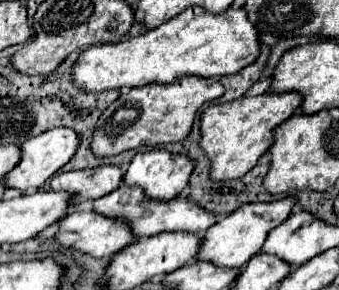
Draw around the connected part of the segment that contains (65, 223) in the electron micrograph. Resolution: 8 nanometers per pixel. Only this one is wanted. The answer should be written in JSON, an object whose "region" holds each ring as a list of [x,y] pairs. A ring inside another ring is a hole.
{"region":[[[86,201],[82,205],[78,205],[74,211],[70,211],[68,215],[64,215],[58,223],[58,233],[54,235],[56,243],[68,249],[76,249],[80,253],[86,253],[90,257],[102,259],[102,257],[110,257],[114,255],[118,249],[124,249],[132,239],[130,231],[126,231],[128,227],[116,219],[108,219],[104,215],[98,215],[96,211],[92,211],[92,201]]]}

